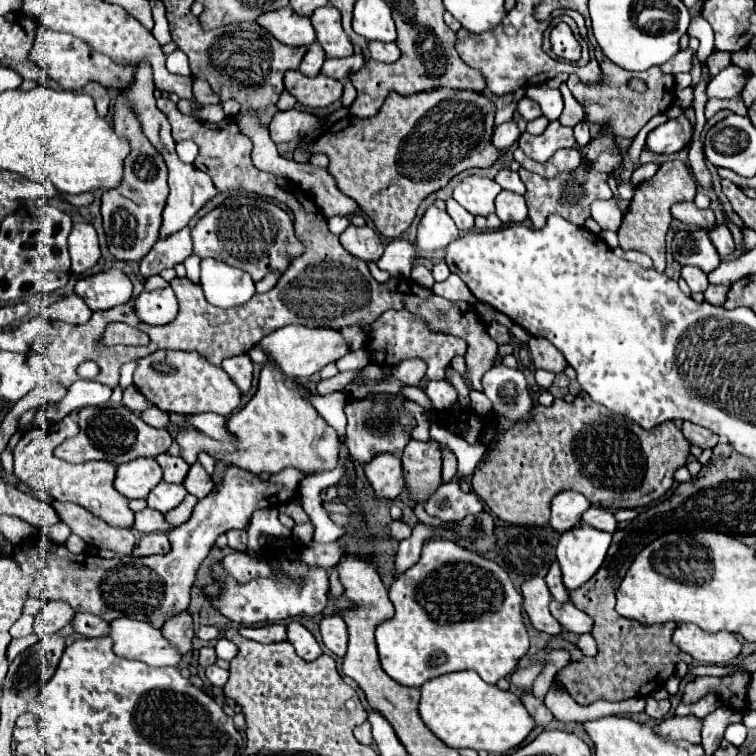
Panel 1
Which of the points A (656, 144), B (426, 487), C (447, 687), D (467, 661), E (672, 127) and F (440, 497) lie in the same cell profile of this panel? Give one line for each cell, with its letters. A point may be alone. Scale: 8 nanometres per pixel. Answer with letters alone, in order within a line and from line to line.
A E
B
C
D
F

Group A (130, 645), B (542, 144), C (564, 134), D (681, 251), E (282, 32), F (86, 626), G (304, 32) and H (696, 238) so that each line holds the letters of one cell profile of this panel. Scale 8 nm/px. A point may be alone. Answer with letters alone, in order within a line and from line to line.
A
B C
D H
E G
F

